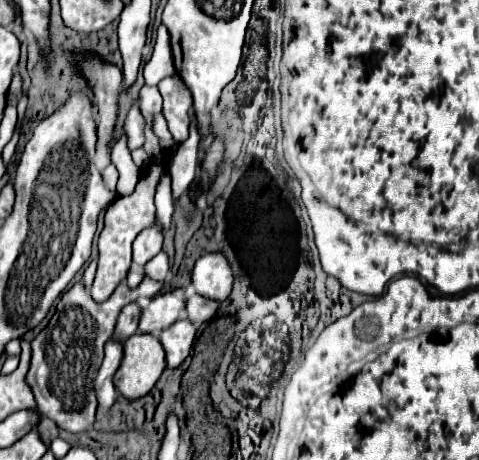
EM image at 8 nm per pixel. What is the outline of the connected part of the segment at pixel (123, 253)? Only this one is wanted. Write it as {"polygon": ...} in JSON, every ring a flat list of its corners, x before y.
{"polygon":[[162,153,158,159,154,159,152,163,148,163,142,169,142,177,140,177,134,193,130,193,126,197,118,197,106,209,104,229,98,239,98,249,100,249,98,271,96,271,96,279,92,283,94,301,106,301,112,295,112,291,116,289,116,285,126,279,126,273,132,263,132,241,138,237,138,233,142,229,146,229,148,225,154,225,154,213,156,213,154,195,156,195,156,187,158,187,164,171,166,171,166,153]]}

